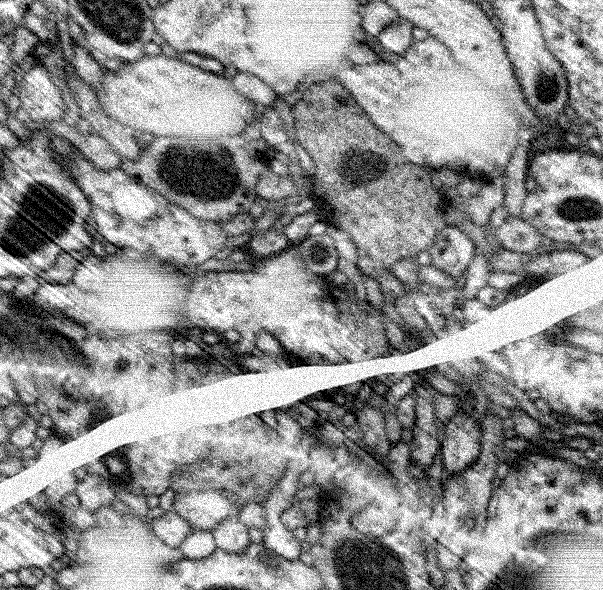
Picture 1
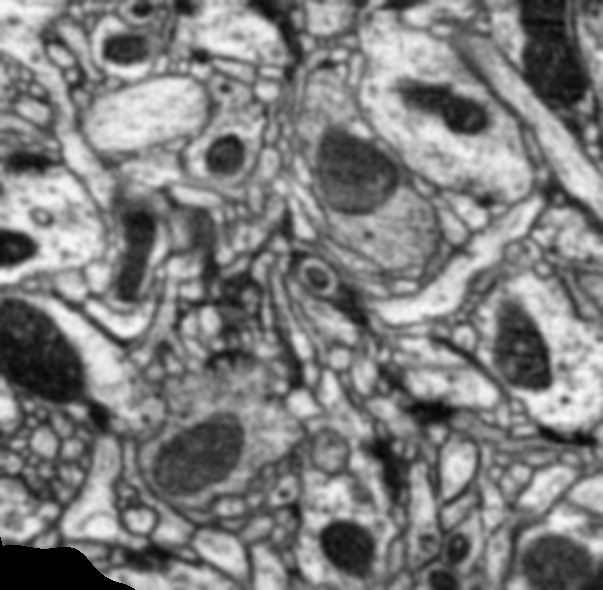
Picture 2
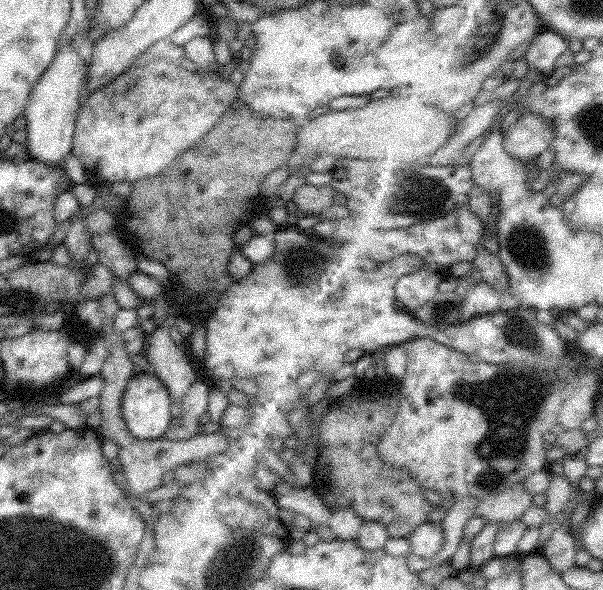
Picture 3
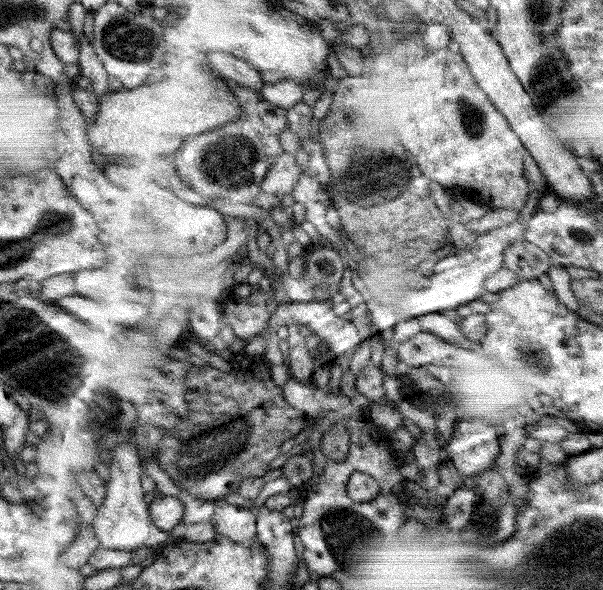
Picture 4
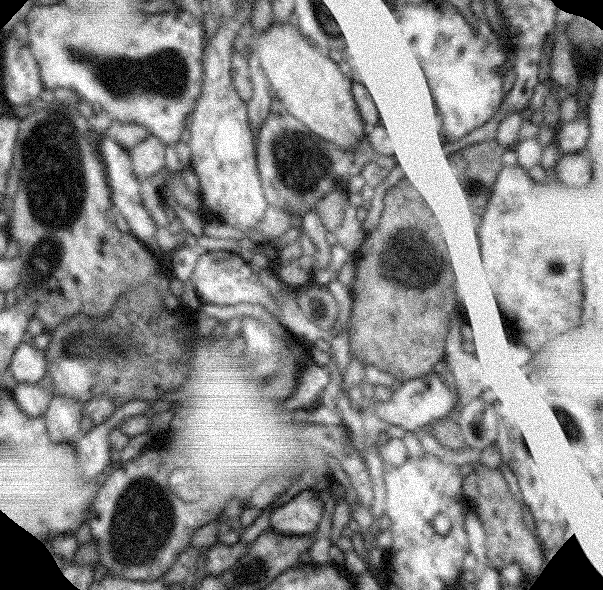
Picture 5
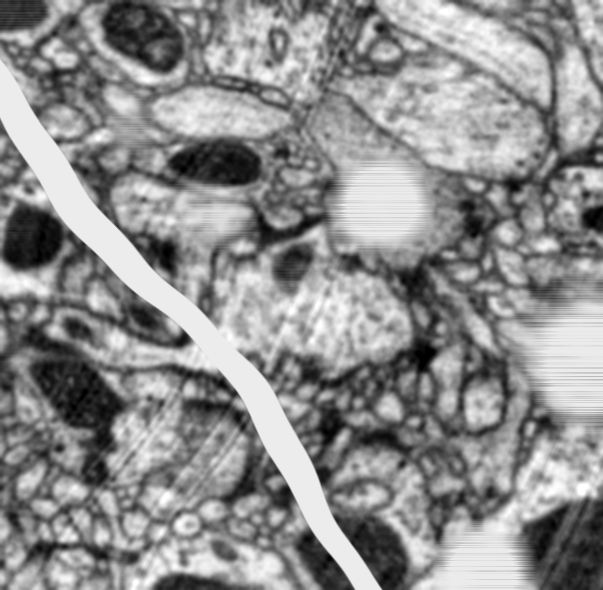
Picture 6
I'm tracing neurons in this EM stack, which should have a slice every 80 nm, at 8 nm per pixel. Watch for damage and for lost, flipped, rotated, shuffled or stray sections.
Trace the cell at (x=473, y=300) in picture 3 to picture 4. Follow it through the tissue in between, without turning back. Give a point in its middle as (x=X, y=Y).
(x=92, y=284)

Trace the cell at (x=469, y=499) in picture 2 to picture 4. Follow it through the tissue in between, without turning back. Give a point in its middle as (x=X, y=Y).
(x=457, y=510)

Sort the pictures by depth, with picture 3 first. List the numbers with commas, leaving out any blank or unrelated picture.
3, 6, 1, 5, 4, 2

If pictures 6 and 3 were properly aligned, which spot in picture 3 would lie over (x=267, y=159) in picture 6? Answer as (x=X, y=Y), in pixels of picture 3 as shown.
(x=353, y=176)

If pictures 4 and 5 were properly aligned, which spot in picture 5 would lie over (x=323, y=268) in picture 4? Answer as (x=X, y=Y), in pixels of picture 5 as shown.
(x=311, y=310)

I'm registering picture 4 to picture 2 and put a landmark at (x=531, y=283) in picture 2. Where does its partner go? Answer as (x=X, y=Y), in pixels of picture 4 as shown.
(x=532, y=285)

